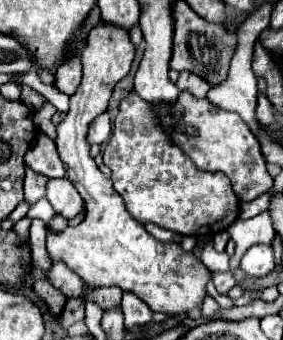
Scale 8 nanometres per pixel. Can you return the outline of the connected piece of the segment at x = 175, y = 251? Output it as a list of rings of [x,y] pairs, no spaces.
[[[98,23],[90,33],[80,49],[82,62],[82,81],[78,91],[70,97],[70,111],[66,113],[64,121],[58,125],[58,135],[56,135],[56,147],[62,163],[68,169],[68,179],[74,183],[74,187],[86,201],[86,217],[80,225],[76,227],[66,227],[64,231],[56,233],[46,227],[46,251],[52,263],[64,263],[68,265],[74,273],[82,277],[82,281],[88,287],[120,287],[122,291],[130,291],[136,297],[140,297],[152,311],[162,311],[168,315],[182,315],[190,313],[192,309],[202,305],[202,299],[206,295],[206,283],[208,283],[208,271],[200,261],[194,261],[192,253],[184,253],[180,245],[176,243],[160,243],[156,249],[156,239],[126,211],[126,205],[122,197],[114,191],[112,181],[100,173],[96,167],[94,159],[90,157],[90,145],[86,145],[86,129],[88,125],[106,111],[112,95],[114,85],[118,83],[124,75],[128,75],[132,59],[134,59],[134,43],[130,41],[130,33],[118,25],[112,23]]]

